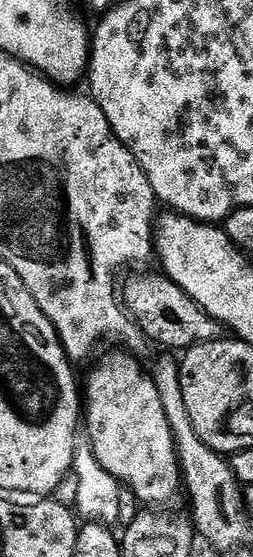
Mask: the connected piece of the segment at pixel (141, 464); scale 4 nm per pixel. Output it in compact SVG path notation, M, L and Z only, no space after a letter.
M110 352L98 365L94 368L94 373L90 376L90 381L85 381L84 384L84 398L89 401L88 408L90 410L90 424L98 433L94 436L94 445L92 451L97 456L99 462L102 463L103 468L114 477L115 480L126 484L143 500L146 504L166 504L178 492L178 487L181 489L184 484L183 471L178 463L178 450L174 446L174 435L168 426L168 418L166 417L166 403L162 400L162 391L158 388L158 382L152 378L149 371L142 369L142 364L134 356L129 356L126 352Z

